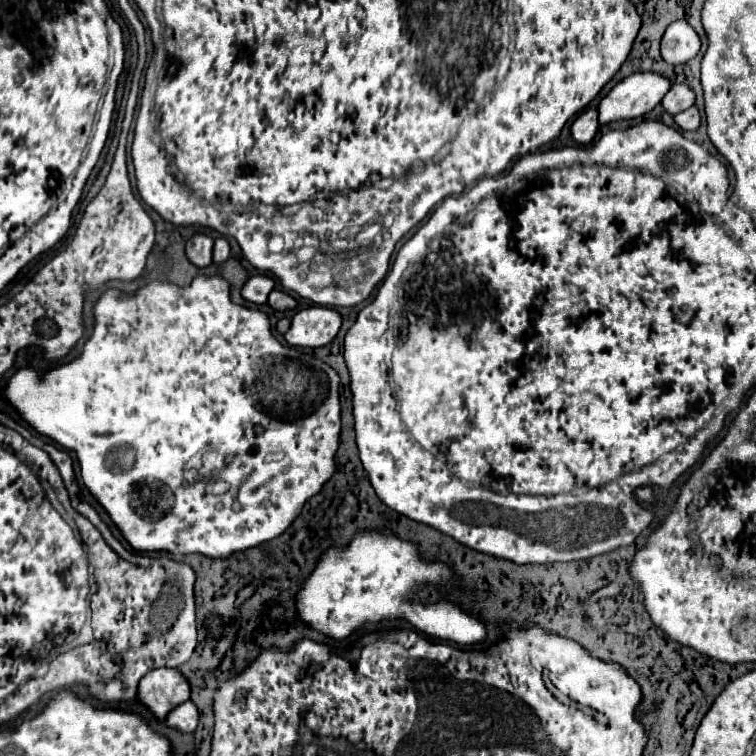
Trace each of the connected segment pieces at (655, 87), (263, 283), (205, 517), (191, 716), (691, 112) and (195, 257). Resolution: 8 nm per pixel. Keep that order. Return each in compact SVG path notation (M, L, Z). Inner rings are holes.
M633 73L619 81L599 103L599 123L635 119L661 103L671 81L657 73Z
M255 275L255 277L249 277L247 283L243 285L241 289L241 297L249 303L255 303L255 305L263 305L267 301L267 295L271 293L273 289L273 279L267 277L267 275Z
M197 275L193 283L185 289L179 289L171 283L157 281L143 289L139 289L133 297L119 297L111 291L111 303L97 303L95 307L97 323L91 335L91 343L85 343L85 351L73 363L55 365L39 373L31 367L19 369L7 389L5 399L31 423L39 433L51 437L65 449L73 449L81 463L81 477L85 487L97 497L97 501L111 515L111 521L121 529L123 537L137 551L169 551L169 553L203 553L207 557L229 557L239 549L257 547L263 541L279 537L301 513L303 503L317 495L327 479L331 479L335 471L335 451L339 445L339 429L341 429L341 407L339 407L339 375L321 359L313 357L305 349L293 349L281 345L273 333L269 331L269 319L261 311L251 311L239 305L233 305L229 299L229 283L223 277L207 277ZM203 447L211 447L203 455L203 463L199 469L189 469L189 459ZM207 477L219 477L229 485L225 495L207 495L205 485Z
M185 701L183 705L175 707L167 719L165 719L165 725L171 727L171 729L177 729L181 733L193 733L197 729L197 719L199 719L199 713L197 713L197 707L191 703L191 701Z
M693 105L689 107L687 111L675 115L675 123L683 129L683 131L695 131L699 127L699 121L701 121L701 115L699 115L699 109Z
M203 233L193 235L187 241L187 249L185 249L187 259L199 269L211 265L211 251L213 251L213 239L209 235L203 235Z

